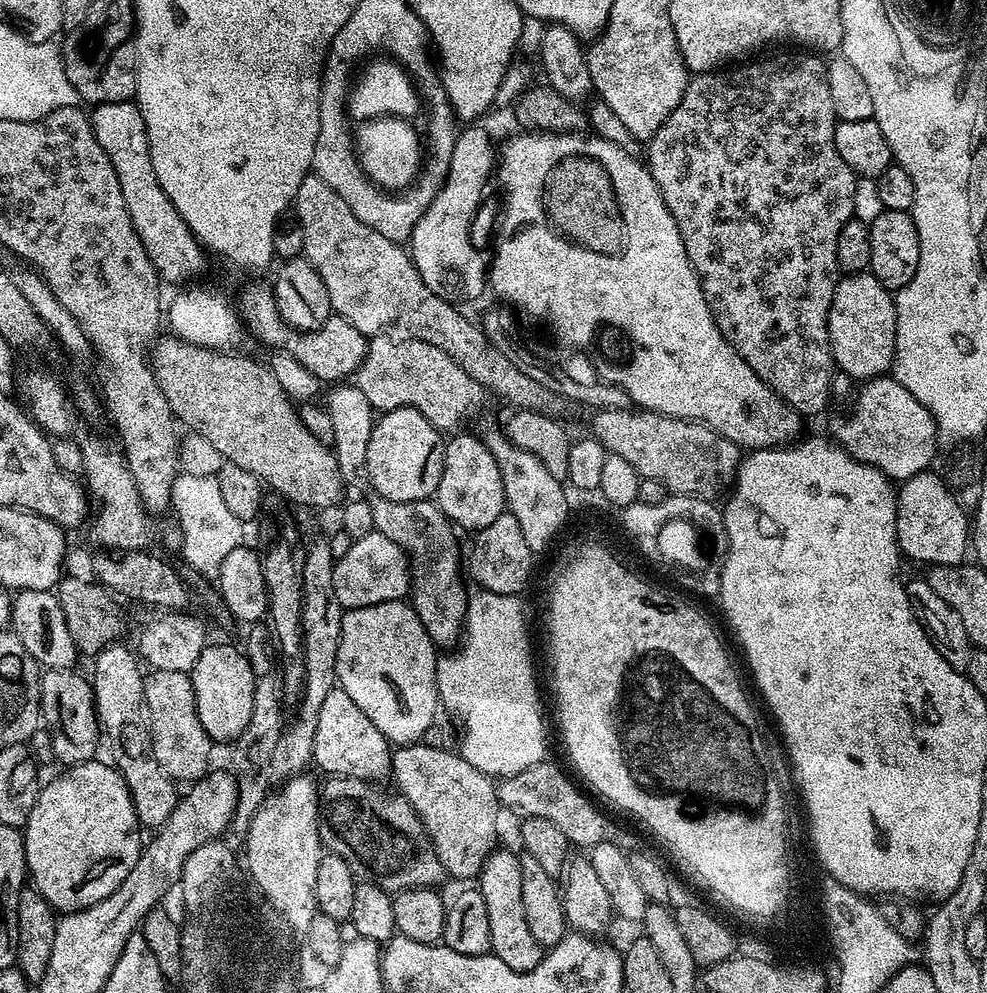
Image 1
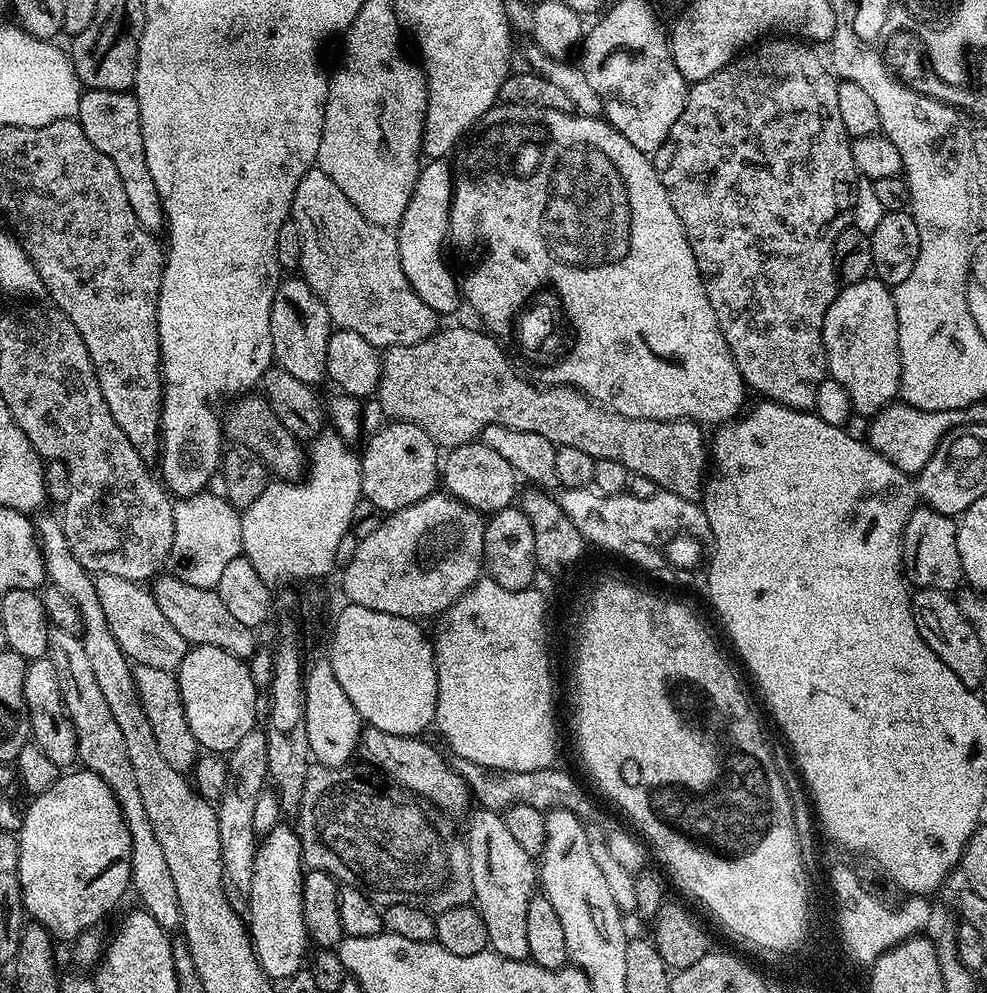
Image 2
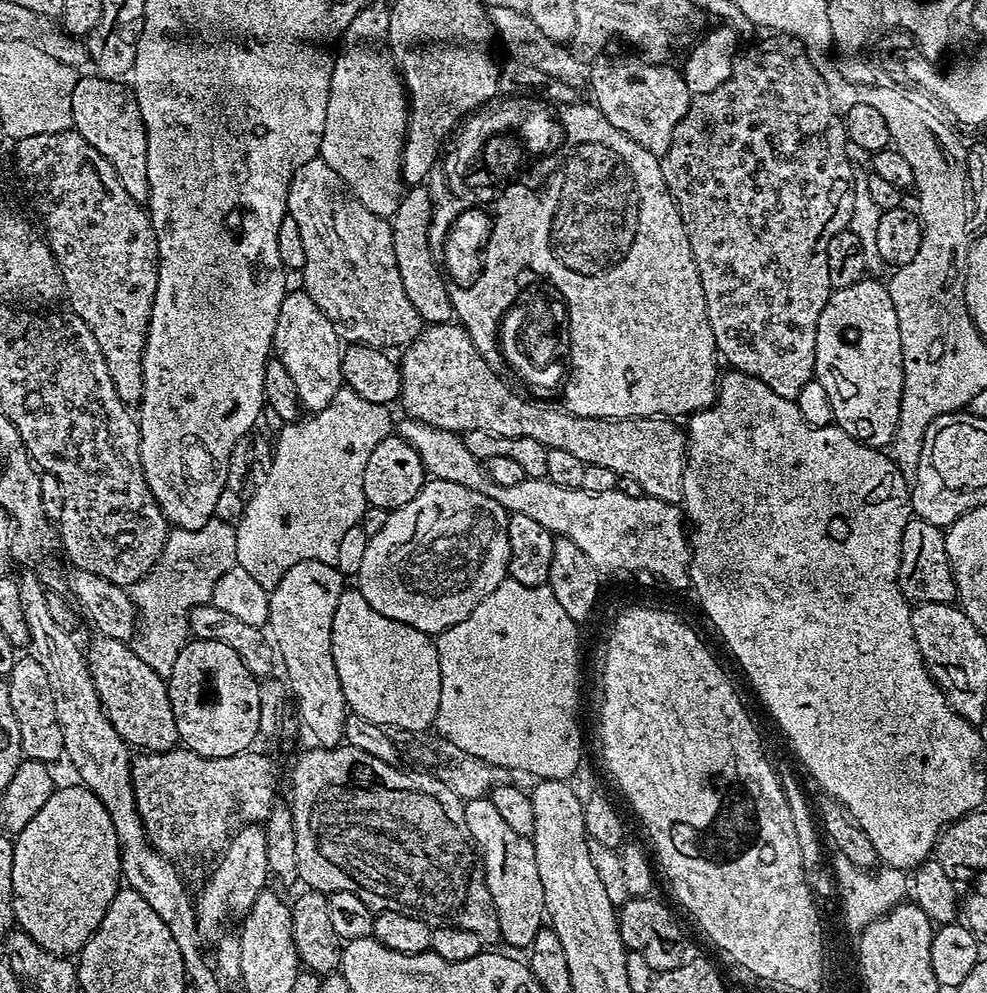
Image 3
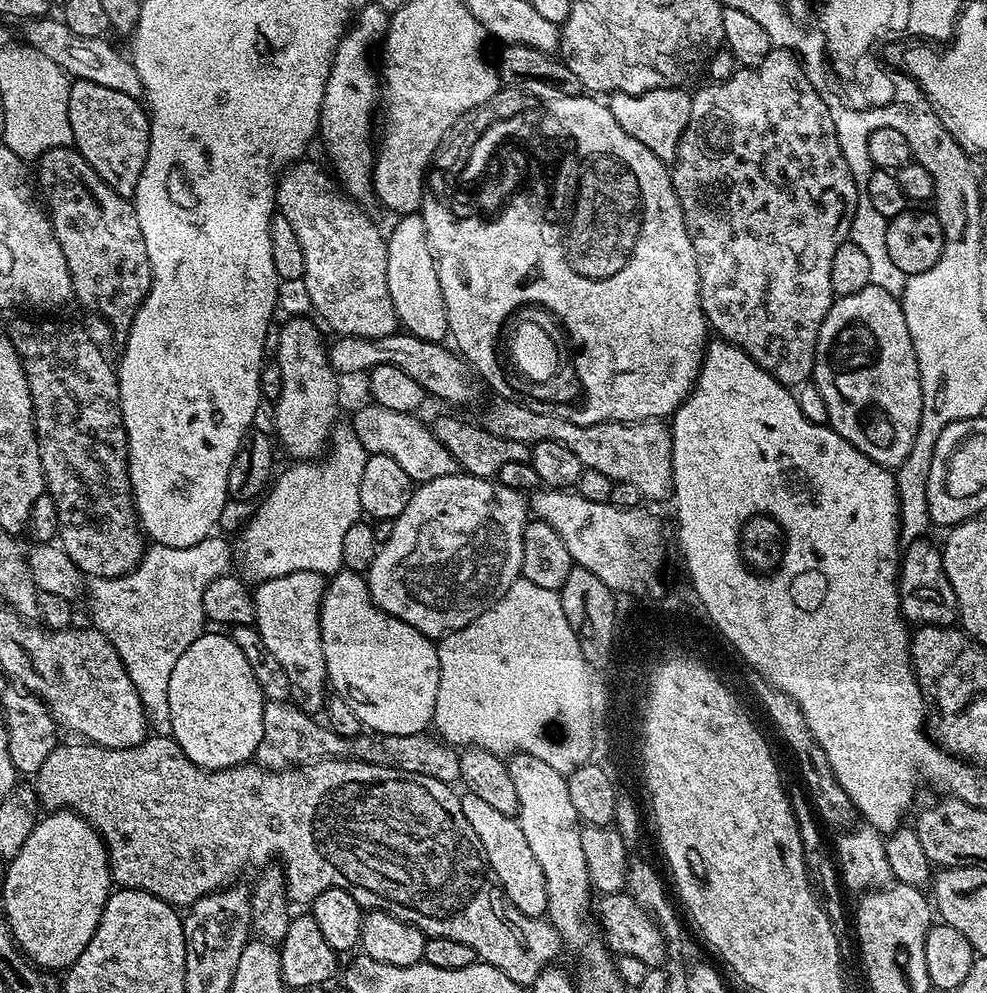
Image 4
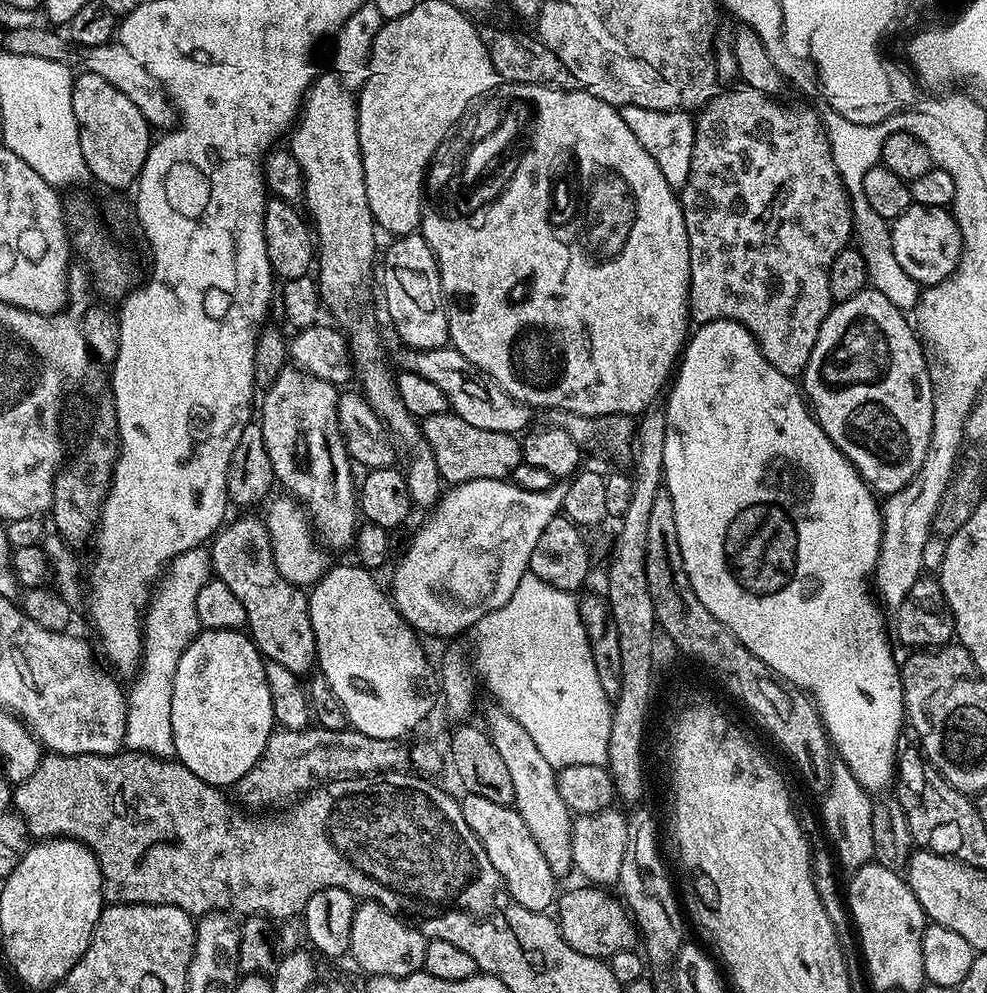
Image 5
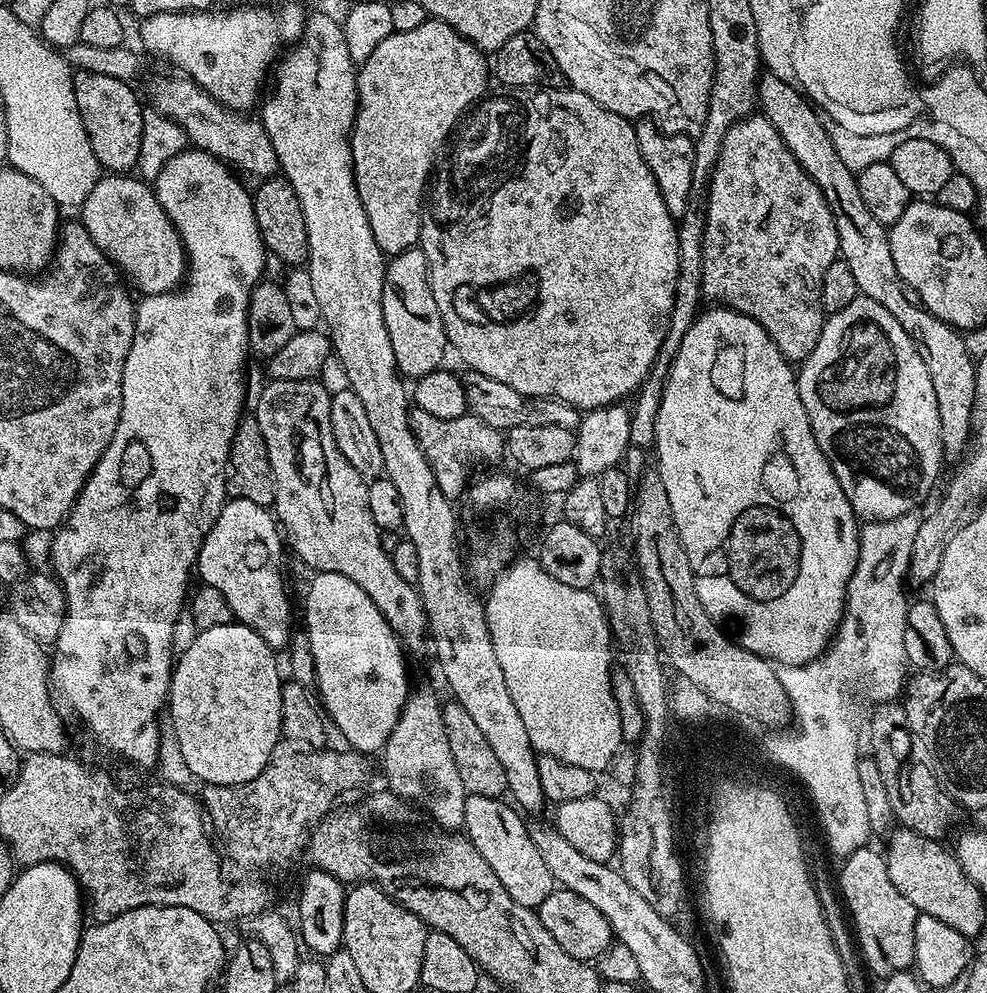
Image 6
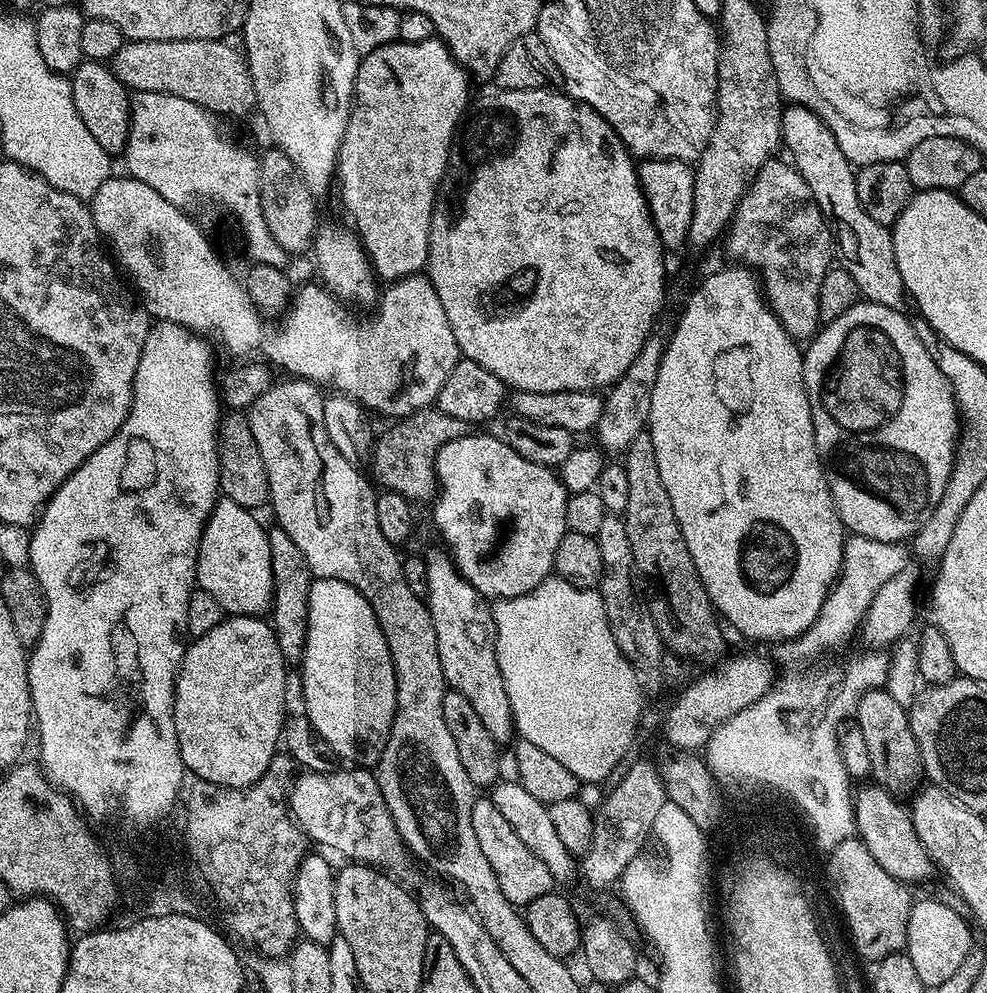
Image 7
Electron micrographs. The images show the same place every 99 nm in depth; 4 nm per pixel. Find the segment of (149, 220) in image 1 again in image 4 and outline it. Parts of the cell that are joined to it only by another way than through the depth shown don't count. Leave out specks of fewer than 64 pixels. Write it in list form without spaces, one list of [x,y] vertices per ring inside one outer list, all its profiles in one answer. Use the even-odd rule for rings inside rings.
[[[73,79],[68,85],[68,117],[72,144],[98,170],[102,182],[120,196],[135,197],[138,178],[148,161],[150,116],[145,105],[130,94],[100,86],[93,81]]]

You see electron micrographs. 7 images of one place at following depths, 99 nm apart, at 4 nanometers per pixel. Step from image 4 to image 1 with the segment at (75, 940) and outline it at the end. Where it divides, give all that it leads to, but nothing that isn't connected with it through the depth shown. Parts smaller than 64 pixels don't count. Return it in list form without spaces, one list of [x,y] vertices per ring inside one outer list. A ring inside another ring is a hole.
[[[93,758],[65,767],[63,771],[61,776],[54,777],[49,784],[41,787],[28,824],[22,831],[31,887],[46,898],[53,910],[67,914],[94,906],[102,902],[102,898],[110,898],[110,894],[126,882],[142,851],[142,825],[136,816],[126,782],[111,763],[103,764],[100,758]]]

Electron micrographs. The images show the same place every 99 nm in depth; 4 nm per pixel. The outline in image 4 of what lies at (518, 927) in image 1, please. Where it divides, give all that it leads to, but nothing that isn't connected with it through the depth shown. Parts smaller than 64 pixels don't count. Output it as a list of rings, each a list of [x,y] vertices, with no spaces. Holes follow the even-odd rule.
[[[465,791],[460,796],[460,805],[462,814],[466,814],[466,822],[474,826],[474,834],[478,834],[478,842],[482,842],[482,850],[486,850],[497,885],[502,889],[503,895],[504,892],[508,895],[507,903],[512,903],[520,916],[543,917],[548,911],[546,878],[542,874],[542,866],[538,866],[538,858],[534,858],[522,835],[519,819],[493,810],[485,800],[478,798],[478,794],[470,791]]]

